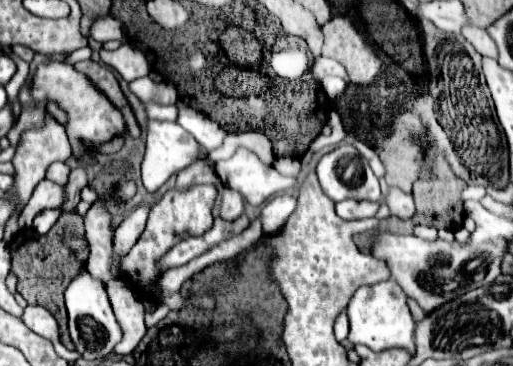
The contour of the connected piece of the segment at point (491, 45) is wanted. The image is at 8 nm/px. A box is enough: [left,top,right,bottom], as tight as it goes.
[461,24,497,58]

